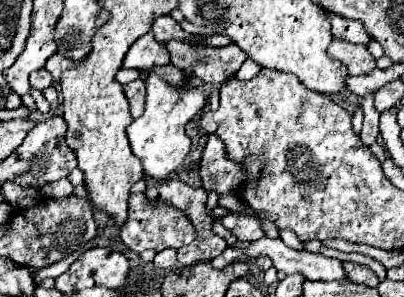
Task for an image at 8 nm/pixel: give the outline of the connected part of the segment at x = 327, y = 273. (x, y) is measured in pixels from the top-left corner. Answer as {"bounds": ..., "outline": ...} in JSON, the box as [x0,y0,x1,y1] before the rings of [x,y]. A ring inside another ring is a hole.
{"bounds":[212,238,346,280],"outline":[[[262,238],[262,242],[252,242],[250,248],[226,248],[218,258],[212,260],[214,268],[224,268],[236,260],[246,258],[258,258],[258,256],[270,256],[274,260],[274,266],[278,272],[294,274],[300,272],[308,280],[342,280],[346,278],[346,272],[342,270],[342,262],[338,258],[326,258],[322,254],[310,254],[306,250],[292,250],[282,240]]]}

